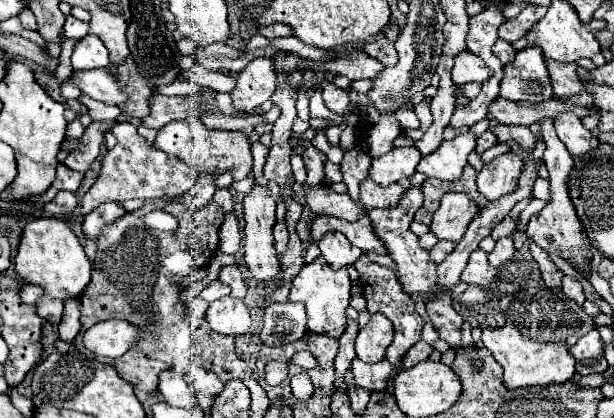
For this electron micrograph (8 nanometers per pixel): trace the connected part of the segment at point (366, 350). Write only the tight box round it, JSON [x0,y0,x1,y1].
[355,312,393,362]

